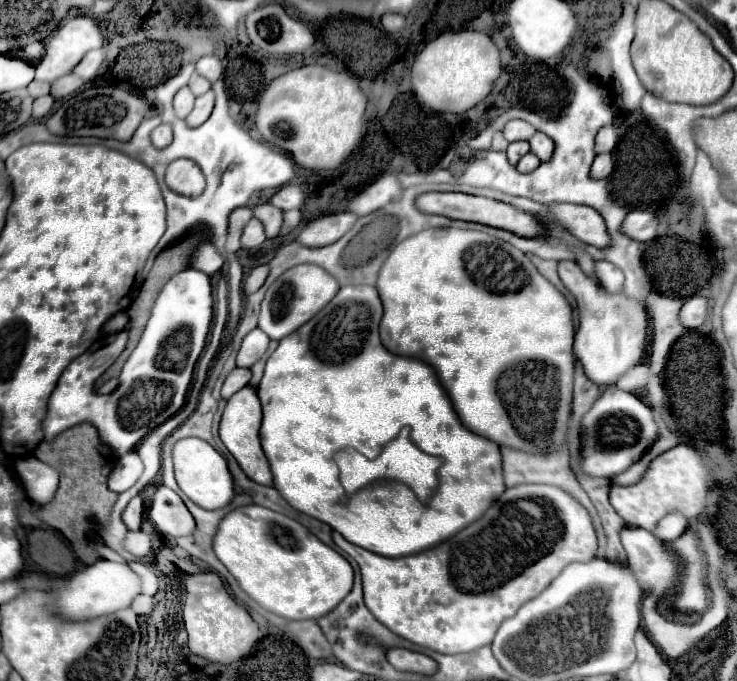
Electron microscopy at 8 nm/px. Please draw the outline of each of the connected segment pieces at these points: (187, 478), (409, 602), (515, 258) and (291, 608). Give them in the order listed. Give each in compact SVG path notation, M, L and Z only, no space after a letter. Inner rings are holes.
M187 437L175 443L173 447L173 463L175 463L175 479L181 487L181 491L199 507L203 509L223 509L231 503L235 489L233 489L233 477L227 469L227 461L203 439Z
M515 485L505 489L505 493L487 509L487 513L471 523L473 529L463 529L453 539L417 553L409 557L381 557L377 553L371 553L367 549L361 549L357 545L351 545L345 541L337 531L333 531L333 541L339 549L343 549L347 555L351 555L363 575L363 591L365 591L365 605L367 609L393 633L399 637L417 643L425 649L455 655L455 653L471 653L479 647L485 647L493 641L501 621L507 617L513 617L517 609L537 597L571 561L591 561L597 553L597 535L591 523L591 517L587 509L569 493L555 485ZM465 547L471 547L473 555L483 555L479 559L479 565L475 565L475 591L459 591L455 585L455 577L451 571L451 559L455 551L465 551Z
M425 229L413 237L407 237L401 241L389 255L389 259L383 263L377 279L377 289L385 307L385 315L381 319L381 341L383 345L395 353L395 355L407 355L407 357L419 357L427 365L431 365L447 391L455 413L459 415L461 423L473 431L475 435L481 435L497 445L511 447L517 451L533 453L533 455L545 455L545 453L555 453L559 451L565 441L567 441L567 423L571 415L571 403L573 403L573 309L567 303L567 299L537 271L537 267L531 263L531 259L515 249L513 245L495 239L487 233L479 231L469 231L469 229Z
M259 505L227 513L213 539L213 551L253 601L291 621L327 615L353 587L353 567L345 557L321 543L299 521Z

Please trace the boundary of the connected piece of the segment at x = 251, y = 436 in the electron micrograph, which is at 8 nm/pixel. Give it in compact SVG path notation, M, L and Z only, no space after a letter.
M245 387L241 391L237 391L229 401L227 407L223 411L221 417L221 425L219 425L219 437L225 443L225 447L229 449L229 453L237 459L237 463L241 465L241 469L245 471L245 475L259 483L259 485L273 485L273 473L269 469L269 461L261 449L261 439L259 439L259 427L261 427L261 403L259 397L255 393L253 387Z

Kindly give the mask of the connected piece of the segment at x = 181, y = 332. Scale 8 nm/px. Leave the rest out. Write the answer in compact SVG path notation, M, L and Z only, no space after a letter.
M187 269L169 279L169 283L161 289L155 301L141 341L127 359L119 375L119 387L113 393L98 394L95 391L95 381L101 377L101 373L105 373L105 369L109 369L109 365L115 363L119 353L125 349L127 331L113 335L113 341L109 345L103 345L97 351L83 353L63 371L47 403L49 413L43 419L45 441L53 441L65 429L89 421L97 427L99 439L113 447L117 455L135 449L135 445L149 431L173 417L185 403L185 393L189 389L195 363L205 347L211 319L211 279L205 273L197 269Z

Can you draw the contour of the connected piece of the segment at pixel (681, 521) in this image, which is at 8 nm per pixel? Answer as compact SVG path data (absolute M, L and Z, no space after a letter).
M669 513L669 515L665 515L659 521L659 525L657 525L657 537L663 543L671 543L673 539L677 539L687 529L687 525L689 525L689 521L687 521L685 515L681 515L681 513Z

